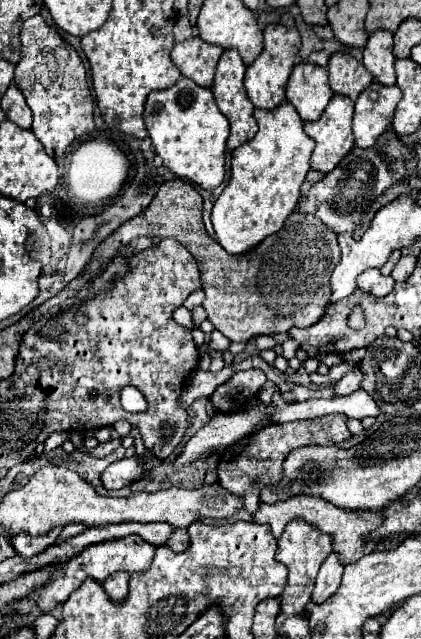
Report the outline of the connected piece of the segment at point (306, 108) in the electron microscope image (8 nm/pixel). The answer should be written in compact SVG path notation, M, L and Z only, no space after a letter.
M300 62L294 66L286 86L286 98L302 120L318 120L332 96L334 92L328 86L326 68L310 62Z

